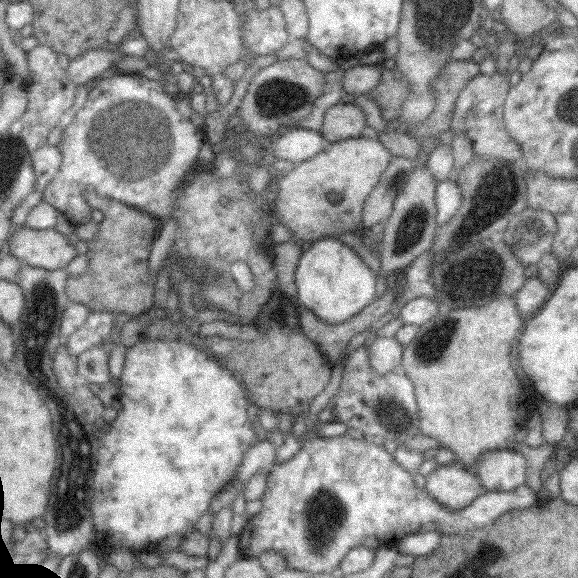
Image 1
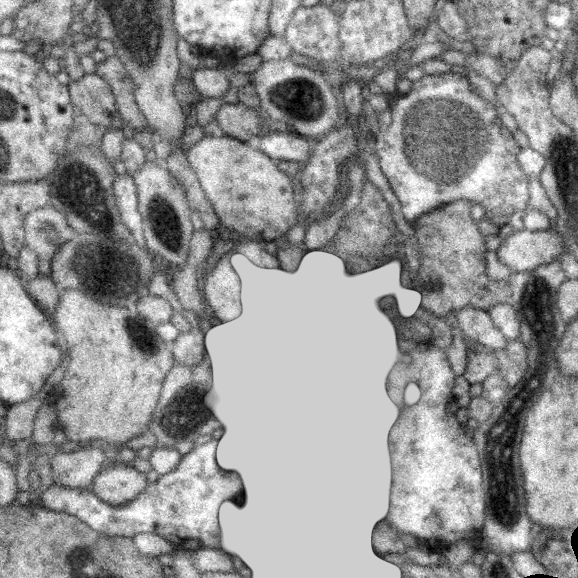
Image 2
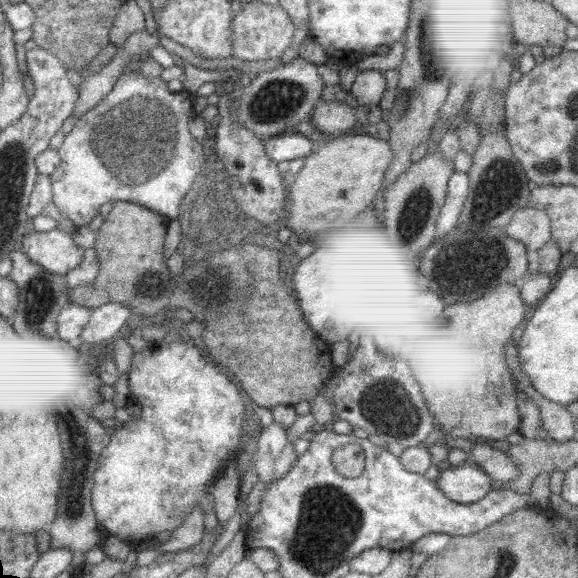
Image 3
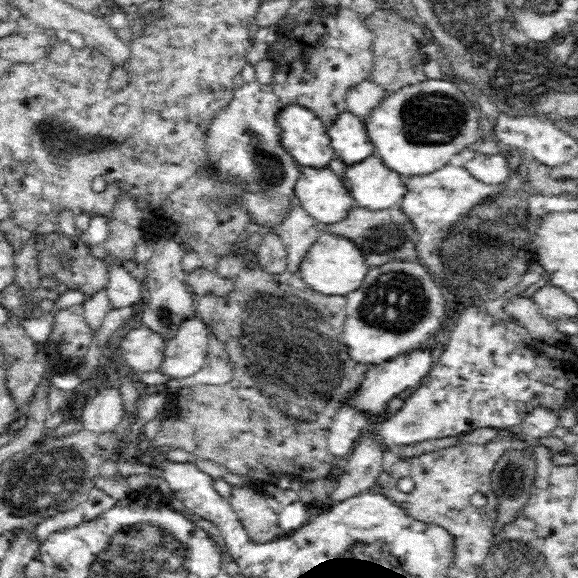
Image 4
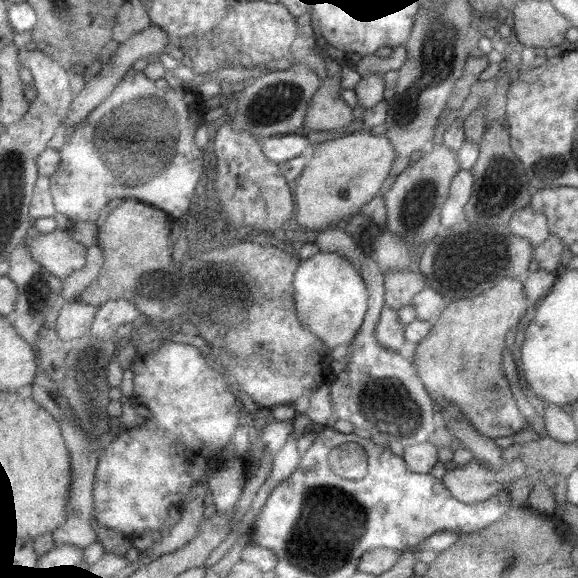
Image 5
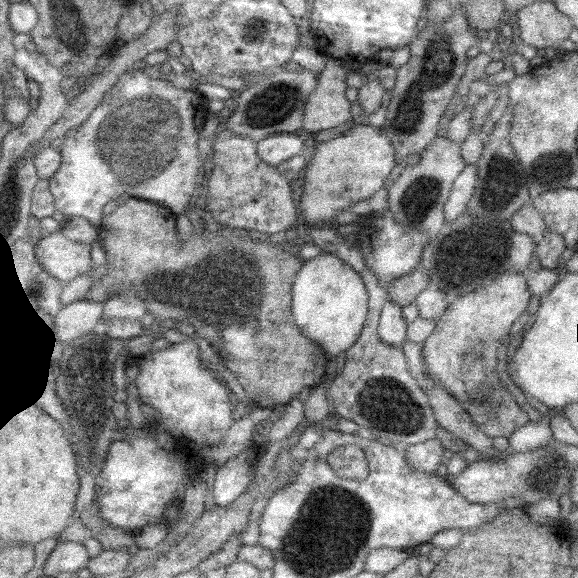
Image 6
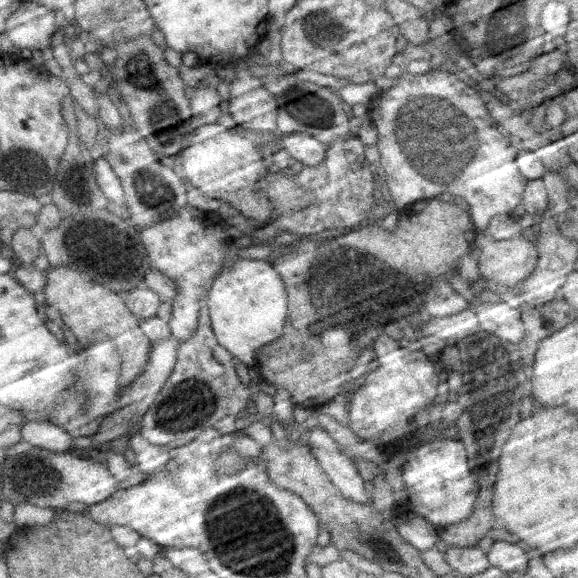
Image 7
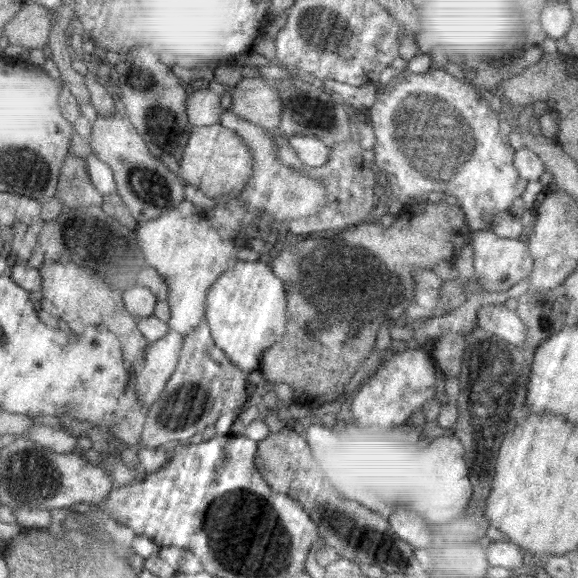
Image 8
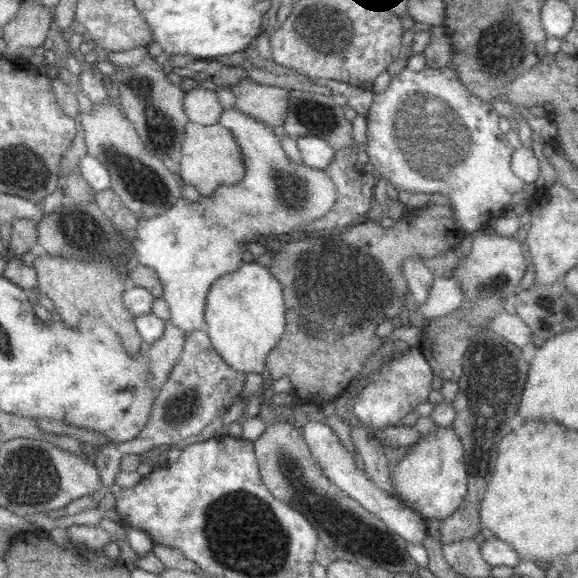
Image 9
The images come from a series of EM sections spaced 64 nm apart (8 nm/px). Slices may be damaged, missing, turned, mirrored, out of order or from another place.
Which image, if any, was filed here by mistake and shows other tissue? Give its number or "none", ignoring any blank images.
4

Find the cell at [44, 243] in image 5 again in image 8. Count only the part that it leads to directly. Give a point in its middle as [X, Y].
[500, 263]

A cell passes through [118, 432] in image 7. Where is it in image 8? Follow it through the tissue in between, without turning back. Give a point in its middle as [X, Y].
[164, 358]

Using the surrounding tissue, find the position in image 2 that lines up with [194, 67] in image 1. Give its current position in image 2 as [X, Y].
[383, 67]

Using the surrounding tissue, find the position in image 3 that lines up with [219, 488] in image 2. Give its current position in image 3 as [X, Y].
[358, 488]

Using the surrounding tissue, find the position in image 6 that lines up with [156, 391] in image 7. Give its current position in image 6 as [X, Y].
[421, 391]

